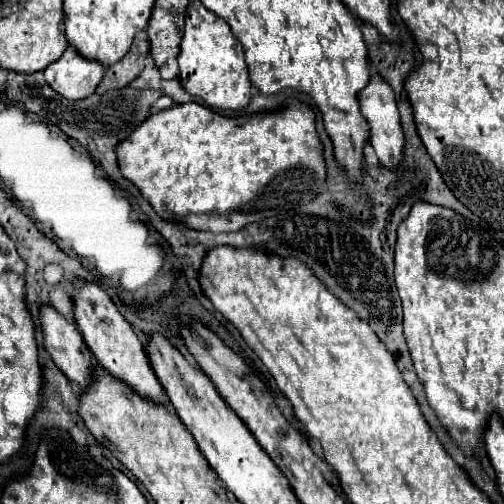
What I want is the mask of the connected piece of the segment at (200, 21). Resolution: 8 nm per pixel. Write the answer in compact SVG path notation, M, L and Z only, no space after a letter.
M198 1L198 9L192 3L188 5L186 25L184 25L180 53L178 53L178 65L180 65L182 87L190 95L200 97L206 105L224 111L230 109L238 111L248 105L252 95L252 83L248 79L242 45L234 37L230 27L224 23L224 19L204 9L200 1Z

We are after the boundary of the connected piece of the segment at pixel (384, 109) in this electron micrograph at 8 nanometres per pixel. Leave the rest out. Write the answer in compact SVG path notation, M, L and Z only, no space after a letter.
M376 73L370 77L368 85L362 89L362 93L358 95L358 103L360 103L360 111L364 115L364 119L370 125L370 143L380 159L380 163L388 169L396 167L402 161L402 145L404 145L404 135L402 135L402 127L400 127L400 115L396 109L396 101L394 101L394 91L392 87Z

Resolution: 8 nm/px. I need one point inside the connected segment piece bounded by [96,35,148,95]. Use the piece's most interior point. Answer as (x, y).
(131, 65)

